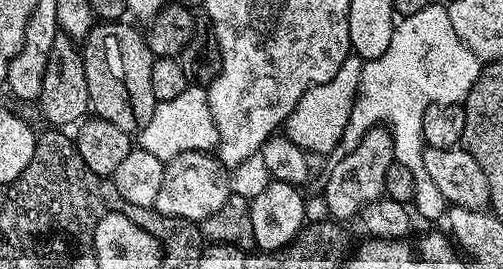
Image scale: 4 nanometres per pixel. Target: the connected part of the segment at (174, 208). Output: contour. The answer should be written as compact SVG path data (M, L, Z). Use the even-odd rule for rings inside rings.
M211 152L183 153L174 160L167 162L162 175L162 187L158 187L158 199L154 206L162 216L177 216L199 223L204 221L230 196L228 189L229 170L225 168L219 156Z

